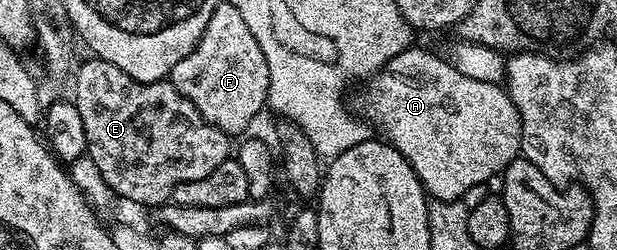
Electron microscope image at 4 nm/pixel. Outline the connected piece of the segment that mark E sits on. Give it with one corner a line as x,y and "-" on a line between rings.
89,56
81,67
76,67
76,72
71,98
79,108
79,116
83,116
83,132
87,132
87,155
95,162
103,180
118,199
126,198
137,206
160,208
172,199
179,184
187,184
187,180
203,180
207,172
215,172
219,164
230,158
230,135
205,121
195,104
184,98
172,82
140,82
127,76
123,68
115,68
115,64
96,56

